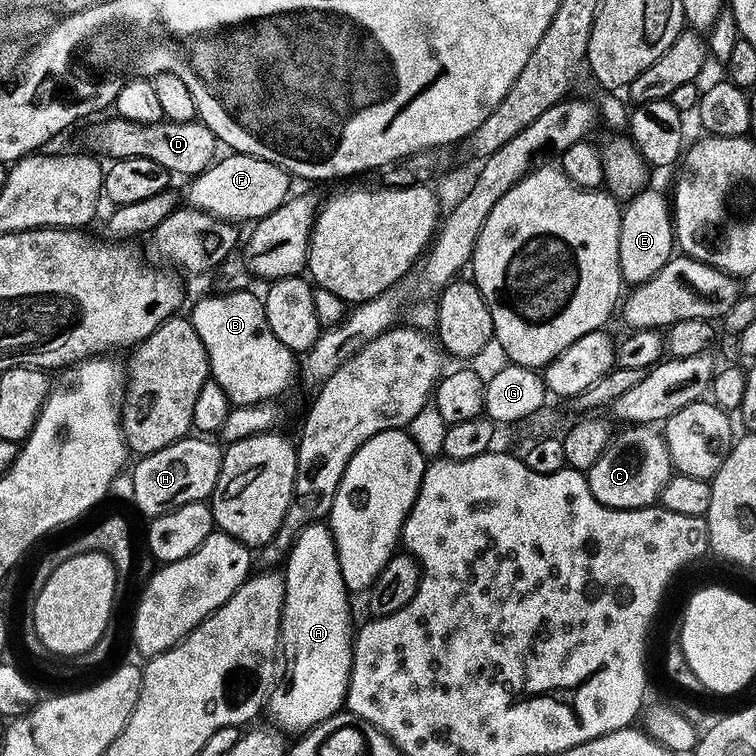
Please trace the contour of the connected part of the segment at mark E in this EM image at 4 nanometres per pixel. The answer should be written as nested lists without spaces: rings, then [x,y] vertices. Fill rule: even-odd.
[[[655,186],[631,197],[623,205],[620,214],[620,237],[618,238],[618,262],[620,274],[629,285],[644,284],[674,255],[674,221],[670,200],[660,193]],[[628,204],[628,205],[627,205]],[[673,248],[673,249],[672,249]]]

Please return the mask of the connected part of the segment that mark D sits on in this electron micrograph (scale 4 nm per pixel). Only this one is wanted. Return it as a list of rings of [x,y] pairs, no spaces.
[[[113,115],[111,119],[93,130],[93,149],[91,148],[93,153],[101,157],[108,156],[109,161],[122,158],[150,158],[150,162],[158,162],[158,166],[162,166],[170,174],[176,175],[177,172],[178,175],[184,176],[183,178],[191,178],[205,172],[208,165],[217,159],[216,135],[196,120],[174,122],[163,119],[157,124],[138,124],[133,120],[123,120],[118,115]]]

